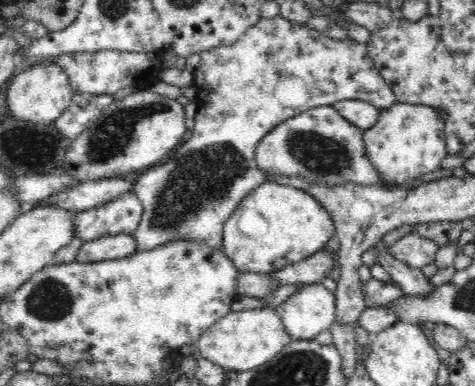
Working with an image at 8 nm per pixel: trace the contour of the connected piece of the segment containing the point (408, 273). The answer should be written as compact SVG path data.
M387 249L381 251L377 259L378 263L390 274L391 280L403 290L404 295L428 296L437 287L422 273L421 269L410 268L404 262L396 260Z

